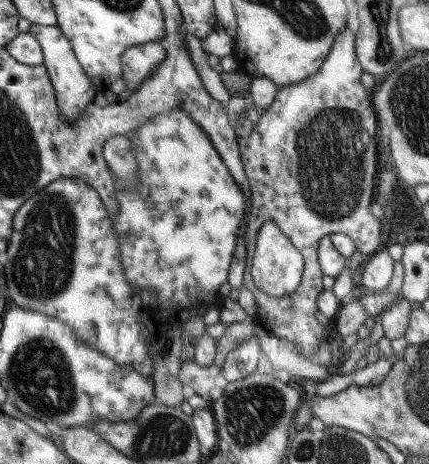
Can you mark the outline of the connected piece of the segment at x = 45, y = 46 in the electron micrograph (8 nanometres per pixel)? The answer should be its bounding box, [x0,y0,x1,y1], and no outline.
[28,24,97,122]

